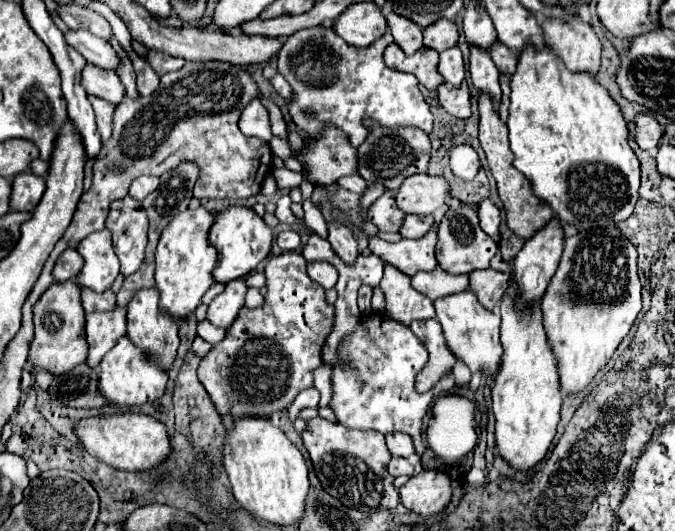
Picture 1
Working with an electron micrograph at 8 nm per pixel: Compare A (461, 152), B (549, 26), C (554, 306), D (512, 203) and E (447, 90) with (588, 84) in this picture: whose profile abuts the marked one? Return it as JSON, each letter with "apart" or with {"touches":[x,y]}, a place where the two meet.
{"A":"apart","B":{"touches":[565,64]},"C":{"touches":[597,228]},"D":{"touches":[525,175]},"E":"apart"}

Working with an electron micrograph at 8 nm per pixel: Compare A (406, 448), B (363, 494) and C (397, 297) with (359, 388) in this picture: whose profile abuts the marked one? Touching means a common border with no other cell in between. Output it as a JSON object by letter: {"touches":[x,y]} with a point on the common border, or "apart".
{"A":{"touches":[407,433]},"B":{"touches":[361,429]},"C":{"touches":[395,320]}}

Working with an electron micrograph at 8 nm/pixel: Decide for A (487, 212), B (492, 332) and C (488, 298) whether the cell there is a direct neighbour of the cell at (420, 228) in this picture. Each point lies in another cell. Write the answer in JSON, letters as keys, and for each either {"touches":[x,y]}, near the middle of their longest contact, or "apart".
{"A":"apart","B":"apart","C":"apart"}

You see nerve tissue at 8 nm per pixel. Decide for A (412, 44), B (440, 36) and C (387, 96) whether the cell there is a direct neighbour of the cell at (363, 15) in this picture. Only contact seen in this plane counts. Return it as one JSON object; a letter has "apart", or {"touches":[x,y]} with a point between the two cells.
{"A":{"touches":[387,24]},"B":"apart","C":{"touches":[354,45]}}

